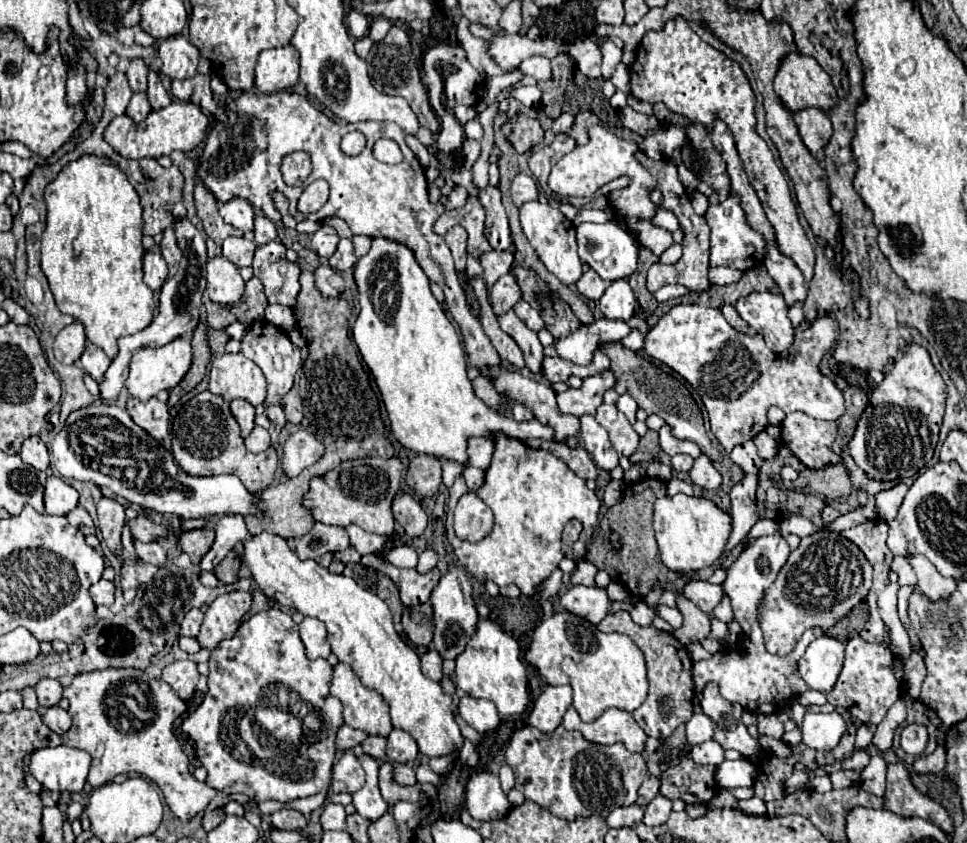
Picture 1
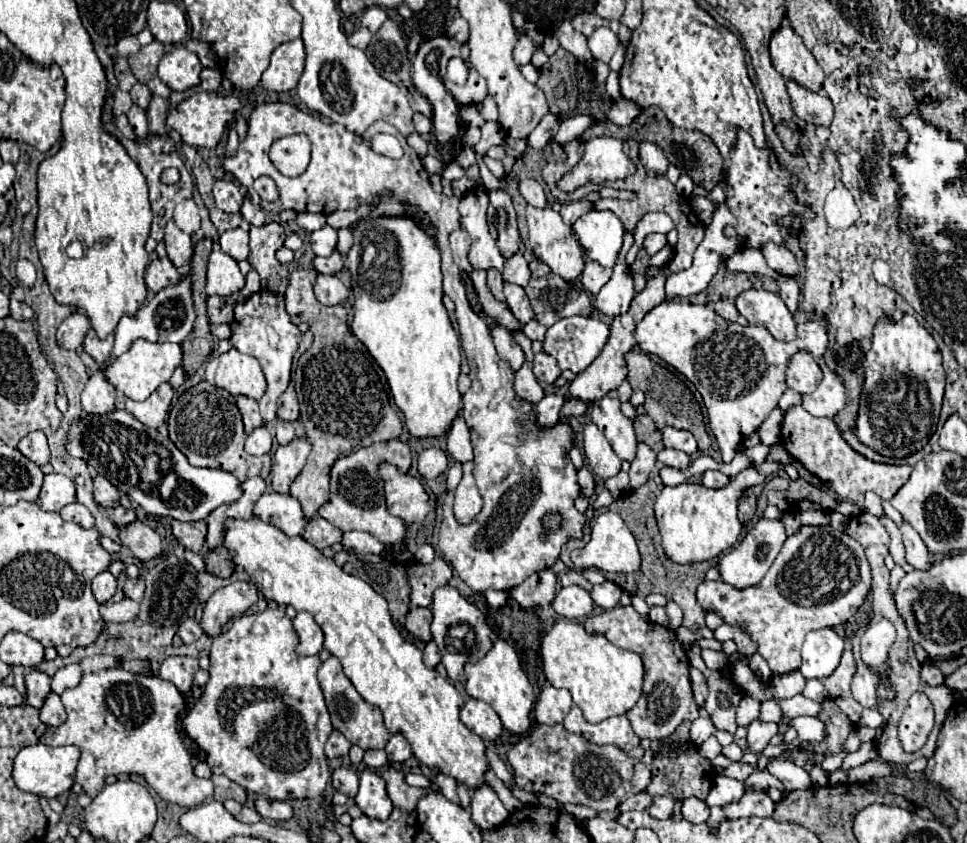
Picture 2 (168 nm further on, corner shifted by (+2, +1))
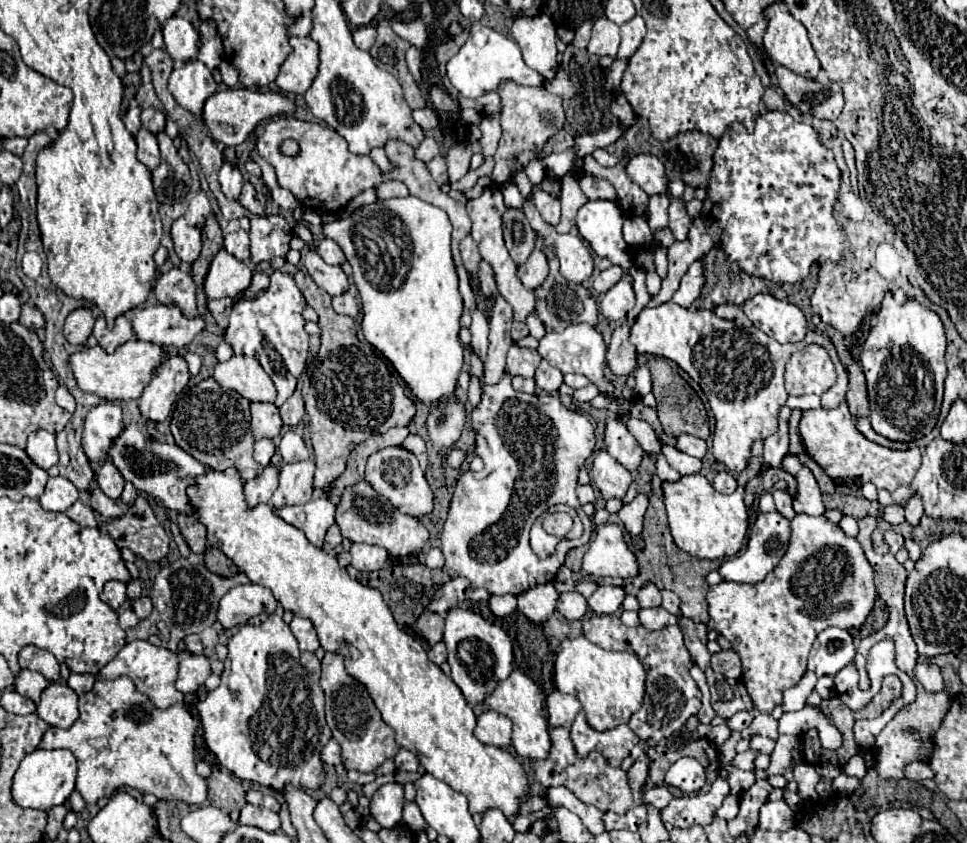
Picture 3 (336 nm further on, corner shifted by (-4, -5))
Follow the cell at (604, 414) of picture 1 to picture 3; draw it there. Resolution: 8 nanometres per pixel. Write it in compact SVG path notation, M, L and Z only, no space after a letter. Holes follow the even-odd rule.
M616 417L606 421L604 441L606 441L606 451L618 463L622 463L628 471L634 473L640 467L644 451L642 451L640 443L630 435L630 431L626 429L626 425L620 423Z

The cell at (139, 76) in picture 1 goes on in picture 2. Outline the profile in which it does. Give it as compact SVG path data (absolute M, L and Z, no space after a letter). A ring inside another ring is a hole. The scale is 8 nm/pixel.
M136 83L136 85L130 89L130 97L132 97L132 101L134 101L136 105L140 105L142 109L146 109L152 95L150 95L150 89L148 89L144 83Z

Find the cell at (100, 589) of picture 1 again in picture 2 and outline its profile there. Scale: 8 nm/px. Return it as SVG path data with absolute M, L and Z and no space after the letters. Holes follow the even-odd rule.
M108 571L96 575L92 579L92 591L94 591L94 597L96 597L98 603L110 601L114 597L114 593L116 593L116 577L112 573L108 573Z

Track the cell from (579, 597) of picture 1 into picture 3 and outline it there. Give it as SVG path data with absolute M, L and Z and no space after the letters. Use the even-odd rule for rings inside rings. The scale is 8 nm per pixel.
M570 591L570 593L562 593L558 597L558 607L556 607L566 619L570 621L576 621L576 619L582 619L584 613L588 611L588 605L586 605L586 597L582 597L580 593L576 591Z

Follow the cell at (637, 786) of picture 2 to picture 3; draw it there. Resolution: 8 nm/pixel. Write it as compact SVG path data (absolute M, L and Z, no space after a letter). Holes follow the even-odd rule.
M636 759L634 765L628 769L628 783L636 795L644 789L646 779L648 779L648 763L646 759Z

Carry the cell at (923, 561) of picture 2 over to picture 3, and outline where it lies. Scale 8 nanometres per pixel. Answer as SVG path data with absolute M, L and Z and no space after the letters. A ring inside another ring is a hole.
M912 495L908 501L906 501L906 521L910 525L918 525L924 509L922 509L922 499L918 499L918 495Z

